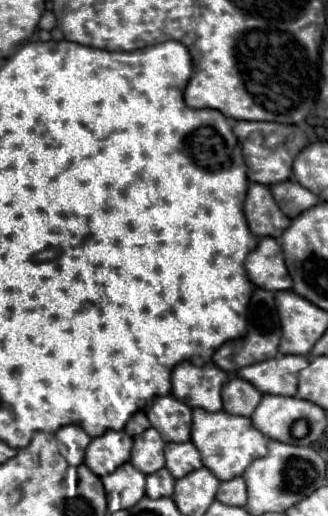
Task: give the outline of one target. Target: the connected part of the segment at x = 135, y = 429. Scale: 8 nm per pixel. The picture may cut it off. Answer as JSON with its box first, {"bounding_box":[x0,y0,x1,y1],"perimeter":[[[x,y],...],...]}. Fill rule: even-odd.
{"bounding_box":[124,411,150,437],"perimeter":[[[138,411],[138,413],[134,413],[134,415],[130,417],[130,421],[126,423],[124,431],[134,437],[134,435],[140,435],[142,431],[146,431],[148,427],[150,427],[150,421],[148,421],[146,413],[144,413],[144,411]]]}

